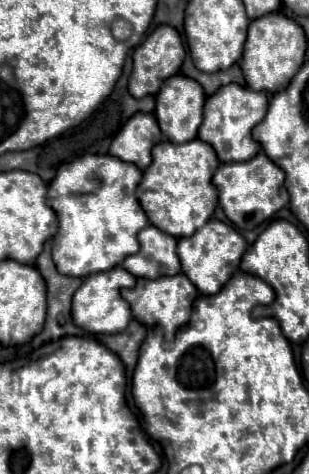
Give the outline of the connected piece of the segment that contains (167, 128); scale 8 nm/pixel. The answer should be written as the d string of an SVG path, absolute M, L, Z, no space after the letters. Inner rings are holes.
M173 75L167 81L163 81L161 91L157 93L157 107L155 107L155 117L159 121L161 131L171 143L183 143L191 141L197 137L197 129L203 121L203 105L205 105L205 91L203 87L187 77L187 75Z

